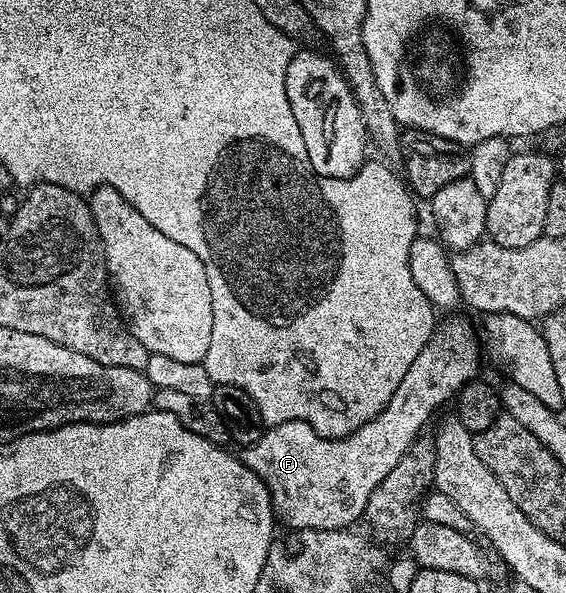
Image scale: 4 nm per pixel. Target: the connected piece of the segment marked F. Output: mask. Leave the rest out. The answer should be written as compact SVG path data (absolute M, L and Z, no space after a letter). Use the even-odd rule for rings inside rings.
M446 320L435 327L430 341L416 354L416 362L408 366L408 370L394 385L390 400L376 416L369 417L366 423L359 424L345 434L331 438L322 436L303 420L289 420L283 424L267 427L255 444L247 444L241 449L240 458L266 483L270 491L270 501L274 507L274 515L279 525L287 524L290 530L311 528L312 530L336 530L350 528L357 520L366 515L368 498L372 498L372 490L384 482L385 476L400 462L404 450L412 446L412 442L423 431L422 428L430 420L430 415L437 410L438 404L445 400L453 401L462 391L465 384L479 375L478 344L469 324L464 320Z

